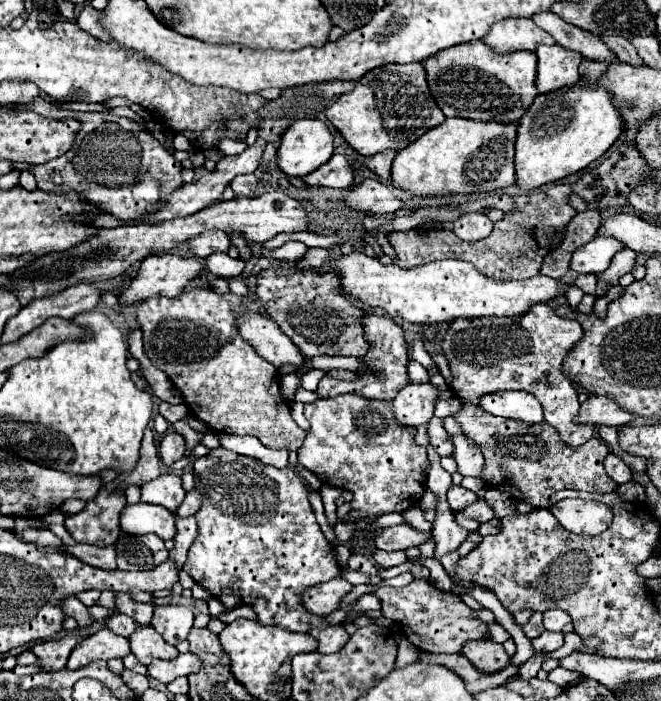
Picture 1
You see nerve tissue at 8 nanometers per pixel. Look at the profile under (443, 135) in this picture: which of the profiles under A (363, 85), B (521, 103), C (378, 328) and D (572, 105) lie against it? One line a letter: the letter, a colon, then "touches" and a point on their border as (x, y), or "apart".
A: touches (422, 134)
B: touches (481, 120)
C: apart
D: touches (514, 153)

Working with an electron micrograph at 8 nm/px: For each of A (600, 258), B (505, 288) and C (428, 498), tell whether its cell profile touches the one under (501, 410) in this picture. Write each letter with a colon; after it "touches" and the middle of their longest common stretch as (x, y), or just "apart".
A: apart
B: apart
C: apart

